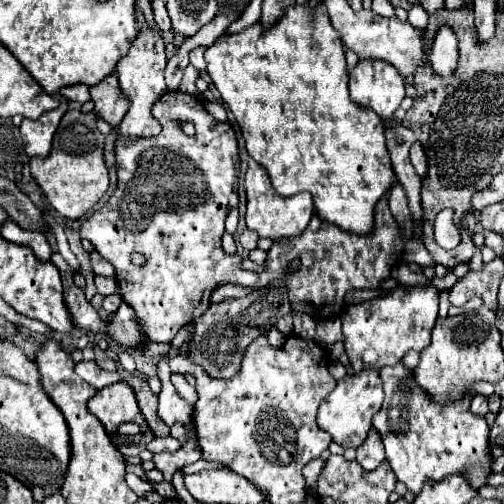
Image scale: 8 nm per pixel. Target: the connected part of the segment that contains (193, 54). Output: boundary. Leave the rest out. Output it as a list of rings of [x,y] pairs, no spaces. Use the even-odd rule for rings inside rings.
[[[196,47],[196,49],[192,49],[192,51],[190,51],[190,63],[192,63],[200,73],[202,73],[202,71],[206,71],[204,51],[206,51],[206,47]]]

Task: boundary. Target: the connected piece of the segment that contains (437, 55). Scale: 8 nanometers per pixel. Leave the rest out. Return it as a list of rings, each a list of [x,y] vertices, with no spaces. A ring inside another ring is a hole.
[[[440,27],[432,53],[428,55],[428,61],[438,75],[450,75],[456,69],[458,63],[458,39],[454,37],[454,31],[450,27]]]

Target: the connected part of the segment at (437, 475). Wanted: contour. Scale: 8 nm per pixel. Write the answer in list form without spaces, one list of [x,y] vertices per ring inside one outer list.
[[[402,365],[390,367],[390,369],[382,369],[380,377],[384,381],[384,405],[382,409],[374,415],[374,429],[380,433],[384,449],[386,449],[386,461],[390,465],[390,469],[394,471],[396,479],[402,481],[408,491],[412,491],[414,495],[420,493],[422,485],[428,481],[442,481],[448,475],[462,475],[466,477],[466,481],[470,483],[472,489],[480,489],[484,485],[488,485],[488,477],[492,475],[492,455],[490,455],[490,443],[488,443],[488,435],[490,429],[486,425],[484,417],[474,417],[468,409],[470,409],[470,399],[466,401],[458,401],[458,405],[434,405],[432,401],[426,401],[426,393],[422,393],[422,389],[418,389],[418,385],[414,385],[414,377],[410,377],[412,371],[404,369]]]

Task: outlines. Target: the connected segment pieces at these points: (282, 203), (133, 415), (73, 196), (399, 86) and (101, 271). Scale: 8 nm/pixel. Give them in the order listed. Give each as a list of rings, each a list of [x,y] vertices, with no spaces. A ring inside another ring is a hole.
[[[256,161],[248,163],[246,195],[248,195],[246,227],[250,231],[256,231],[258,237],[268,237],[272,241],[286,237],[294,239],[308,227],[310,217],[314,215],[314,207],[310,205],[310,193],[298,193],[294,197],[278,197],[278,193],[274,193],[270,185],[270,177],[266,177],[266,171]]]
[[[118,381],[114,385],[108,385],[108,387],[100,389],[100,391],[96,391],[96,395],[88,401],[88,411],[100,419],[106,433],[110,435],[110,441],[114,443],[114,447],[124,457],[140,455],[146,449],[146,445],[154,439],[154,435],[150,433],[150,427],[146,425],[146,421],[144,421],[144,417],[142,417],[142,413],[138,409],[132,387],[128,383],[124,383],[124,381]]]
[[[70,109],[64,113],[58,131],[54,135],[54,145],[50,157],[30,159],[30,169],[34,181],[42,187],[48,203],[66,219],[80,219],[104,197],[108,191],[108,169],[104,163],[104,135],[96,129],[94,117],[90,113],[80,113]]]
[[[358,61],[358,65],[350,71],[350,99],[358,107],[372,109],[384,121],[394,115],[404,97],[404,79],[392,65],[386,65],[386,61]]]
[[[92,251],[90,253],[90,263],[92,263],[92,269],[94,269],[96,275],[104,275],[104,277],[114,275],[114,267],[106,259],[102,259],[98,251]]]

